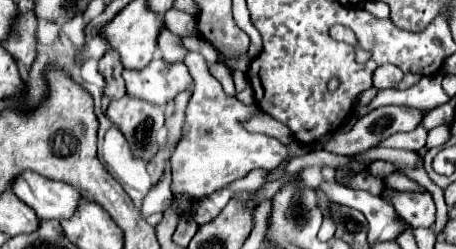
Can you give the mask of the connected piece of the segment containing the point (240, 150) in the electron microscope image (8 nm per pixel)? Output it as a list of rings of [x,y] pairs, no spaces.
[[[187,52],[183,62],[189,66],[195,84],[193,96],[185,112],[185,122],[191,126],[189,132],[183,134],[179,146],[175,148],[175,154],[171,156],[173,194],[185,194],[195,202],[227,188],[239,178],[245,178],[255,168],[271,170],[277,168],[283,158],[301,154],[303,146],[299,142],[291,142],[289,146],[285,146],[275,138],[263,134],[249,134],[241,122],[255,112],[255,104],[245,106],[235,96],[227,96],[221,84],[209,74],[207,62],[199,52]]]

